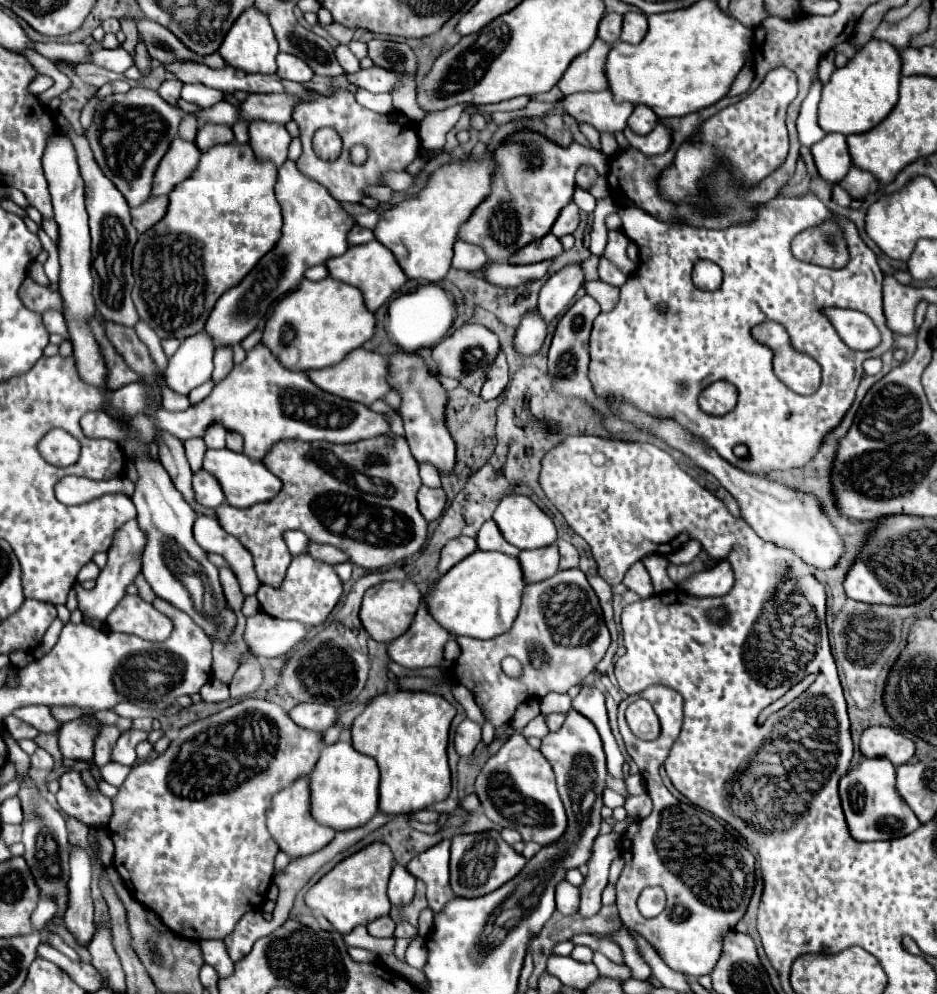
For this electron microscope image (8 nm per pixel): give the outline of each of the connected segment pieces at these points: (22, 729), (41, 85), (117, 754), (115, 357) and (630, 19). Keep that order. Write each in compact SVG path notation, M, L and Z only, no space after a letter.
M9 715L9 717L3 719L3 727L5 727L17 741L19 741L19 739L35 739L35 737L39 735L39 731L37 731L35 727L23 723L21 719L17 719L17 717L13 717L13 715Z
M37 75L35 79L33 79L33 83L29 85L29 93L31 95L39 95L39 93L43 93L45 89L49 89L53 85L53 79L51 77L47 77L47 75Z
M127 729L121 733L115 749L113 749L113 761L123 763L123 765L133 765L137 755L135 755L135 747L137 743L145 741L149 737L147 731L139 731L139 729Z
M91 319L89 327L93 331L93 337L99 343L101 355L103 355L105 365L107 365L107 387L109 389L119 389L119 387L125 387L125 385L129 385L133 381L139 381L141 377L123 361L123 357L115 351L115 347L105 339L105 333L101 329L99 319Z
M627 11L623 15L623 31L621 41L639 43L647 33L647 15L641 11Z

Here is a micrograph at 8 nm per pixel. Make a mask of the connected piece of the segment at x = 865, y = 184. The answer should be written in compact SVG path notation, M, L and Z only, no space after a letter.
M851 167L849 173L845 175L845 179L841 179L839 185L845 187L845 191L851 195L851 199L865 199L869 193L879 191L877 179L871 173L861 171L857 167Z

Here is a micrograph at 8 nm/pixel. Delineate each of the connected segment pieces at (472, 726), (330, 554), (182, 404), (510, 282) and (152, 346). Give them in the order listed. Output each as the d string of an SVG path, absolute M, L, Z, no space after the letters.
M465 719L455 733L455 749L461 757L469 757L477 743L481 741L481 727L469 719Z
M309 543L307 545L307 553L317 559L317 561L323 561L323 563L329 563L329 565L337 565L337 563L343 563L343 561L349 561L349 557L339 551L337 547L331 547L331 545L319 545L319 543Z
M159 375L159 387L162 390L161 406L168 411L184 411L190 406L190 402L187 396L180 395L170 388L165 383L165 377Z
M553 259L533 263L533 265L511 265L511 263L491 263L485 269L485 279L493 285L503 287L519 287L527 285L531 281L543 279L547 275L547 269L551 267Z
M140 320L135 326L135 330L139 339L145 342L149 348L151 356L158 365L160 372L163 372L167 367L167 359L162 351L160 339L152 329L148 328L144 321Z

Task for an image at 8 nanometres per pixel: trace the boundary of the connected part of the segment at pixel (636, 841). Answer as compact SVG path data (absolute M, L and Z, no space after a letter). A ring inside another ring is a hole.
M649 687L641 695L633 695L619 705L619 731L623 735L627 753L637 763L641 775L625 779L629 795L647 793L653 799L649 817L629 825L623 835L621 855L625 869L617 881L617 909L623 923L637 927L649 943L659 951L661 959L673 969L689 977L709 975L721 955L721 941L727 931L745 915L749 897L755 883L755 857L735 837L721 829L721 823L699 807L683 805L677 801L661 781L659 767L667 759L673 741L677 739L683 723L683 699L677 691L667 687ZM635 699L647 699L661 723L661 733L653 741L639 739L631 733L625 721L625 709ZM645 887L661 887L667 893L667 907L655 919L647 919L637 909L637 897Z

